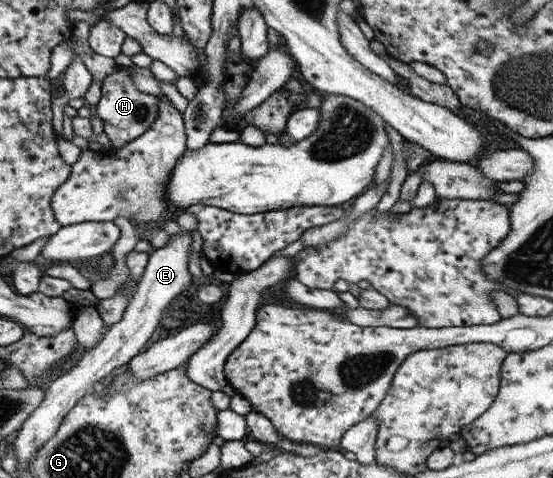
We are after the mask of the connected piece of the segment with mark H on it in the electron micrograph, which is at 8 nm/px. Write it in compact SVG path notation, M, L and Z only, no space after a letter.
M116 67L110 75L100 81L100 99L96 106L96 115L103 125L103 133L107 135L112 149L118 149L126 142L139 137L147 131L158 115L158 98L148 93L140 92L132 80L126 67Z

